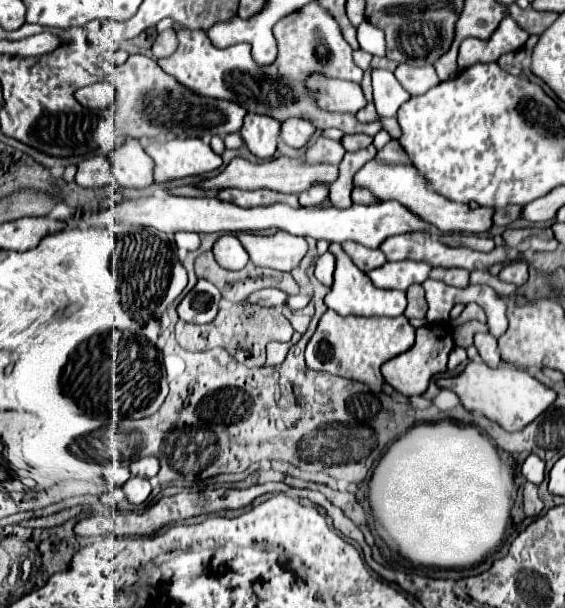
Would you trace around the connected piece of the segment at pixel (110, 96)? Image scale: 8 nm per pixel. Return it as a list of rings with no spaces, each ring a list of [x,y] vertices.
[[[96,83],[96,85],[88,85],[82,87],[74,93],[74,97],[84,105],[84,107],[98,107],[98,109],[106,109],[112,105],[114,101],[114,85],[110,83]]]

